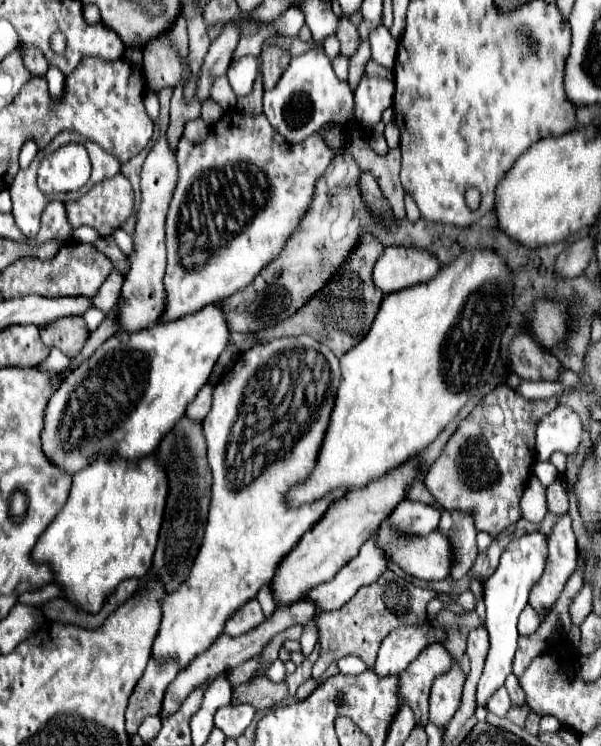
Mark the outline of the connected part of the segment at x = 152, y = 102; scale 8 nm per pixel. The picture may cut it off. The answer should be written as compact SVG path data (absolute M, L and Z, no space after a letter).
M146 91L142 101L144 101L144 109L150 115L150 119L156 119L158 117L158 97L156 97L156 93L154 91Z

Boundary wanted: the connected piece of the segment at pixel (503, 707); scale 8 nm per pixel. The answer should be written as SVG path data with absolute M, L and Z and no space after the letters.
M503 686L488 700L487 709L489 712L498 715L498 717L504 717L511 705L507 689Z

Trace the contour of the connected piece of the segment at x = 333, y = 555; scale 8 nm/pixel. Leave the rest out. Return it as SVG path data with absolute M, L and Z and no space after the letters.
M410 459L406 465L394 469L394 473L386 473L386 477L366 485L366 489L352 489L338 501L330 503L324 517L310 531L306 531L294 549L278 563L270 581L270 595L276 607L288 607L300 601L312 587L332 581L338 569L342 569L342 565L346 565L358 553L362 543L376 531L380 521L398 505L398 501L404 499L414 473L416 461Z

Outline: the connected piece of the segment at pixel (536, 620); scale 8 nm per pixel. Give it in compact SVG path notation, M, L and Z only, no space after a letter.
M528 605L528 607L520 613L518 633L520 633L520 635L532 635L538 627L540 627L540 613L538 613L532 605Z

